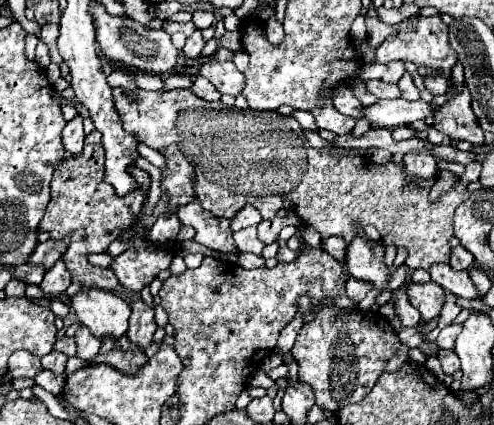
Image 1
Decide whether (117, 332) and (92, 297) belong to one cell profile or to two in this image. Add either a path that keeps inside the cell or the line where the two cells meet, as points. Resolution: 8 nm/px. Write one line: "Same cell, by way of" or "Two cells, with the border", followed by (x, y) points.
Same cell, by way of (106, 312)

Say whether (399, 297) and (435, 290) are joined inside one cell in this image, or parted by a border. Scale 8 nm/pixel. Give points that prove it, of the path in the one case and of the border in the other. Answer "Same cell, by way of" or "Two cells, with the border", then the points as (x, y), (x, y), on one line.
Two cells, with the border (406, 288), (406, 293), (409, 302), (411, 302), (411, 304), (419, 311), (421, 325)

